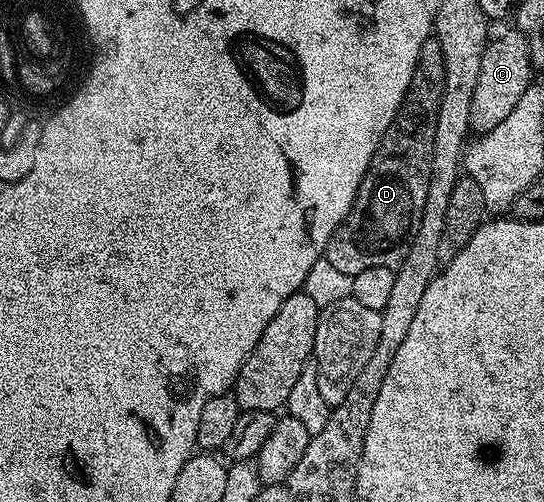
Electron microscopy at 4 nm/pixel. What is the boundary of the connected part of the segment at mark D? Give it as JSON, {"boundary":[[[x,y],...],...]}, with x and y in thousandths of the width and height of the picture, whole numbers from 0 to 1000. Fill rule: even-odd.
{"boundary":[[[792,76],[772,100],[746,193],[688,303],[647,402],[647,418],[636,428],[634,442],[614,460],[599,492],[596,516],[610,522],[625,546],[651,552],[662,546],[662,538],[678,538],[684,530],[732,534],[765,474],[765,458],[779,426],[779,394],[787,394],[811,141],[813,102],[803,78]]]}

